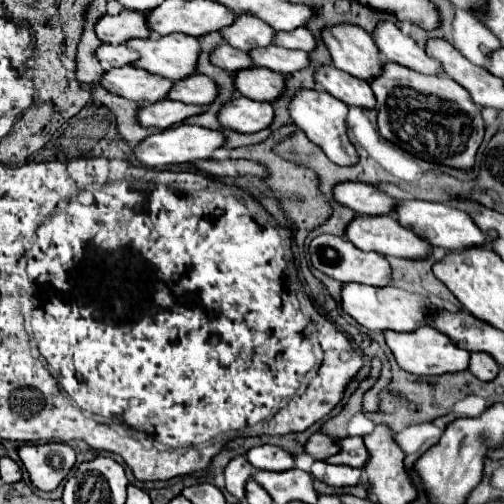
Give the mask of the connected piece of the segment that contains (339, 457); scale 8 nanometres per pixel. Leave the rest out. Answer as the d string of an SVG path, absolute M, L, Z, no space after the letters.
M344 437L338 441L338 445L342 445L342 449L336 455L332 455L328 459L328 463L348 465L348 467L364 467L368 453L362 443L362 437Z

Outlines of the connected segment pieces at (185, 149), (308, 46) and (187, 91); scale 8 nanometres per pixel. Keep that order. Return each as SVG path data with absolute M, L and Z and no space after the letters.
M174 125L164 131L156 131L150 137L146 137L142 143L134 147L134 157L144 167L164 167L164 165L180 165L180 163L192 163L198 159L212 159L214 151L224 143L222 131L204 129L198 125Z
M302 27L302 29L294 29L294 31L276 31L274 33L274 43L286 49L302 49L302 51L312 51L316 47L316 41L312 37L312 33Z
M206 75L186 77L186 81L176 81L170 91L172 101L188 103L188 105L206 105L216 97L216 83Z

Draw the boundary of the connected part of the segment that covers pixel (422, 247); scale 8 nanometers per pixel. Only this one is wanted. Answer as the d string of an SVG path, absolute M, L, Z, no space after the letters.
M356 215L346 225L344 237L362 251L376 251L382 255L424 259L432 253L432 247L426 241L398 225L392 215Z

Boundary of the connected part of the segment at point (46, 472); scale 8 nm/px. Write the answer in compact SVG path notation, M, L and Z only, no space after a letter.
M68 443L22 445L18 453L32 485L40 491L56 489L76 463L74 449Z

